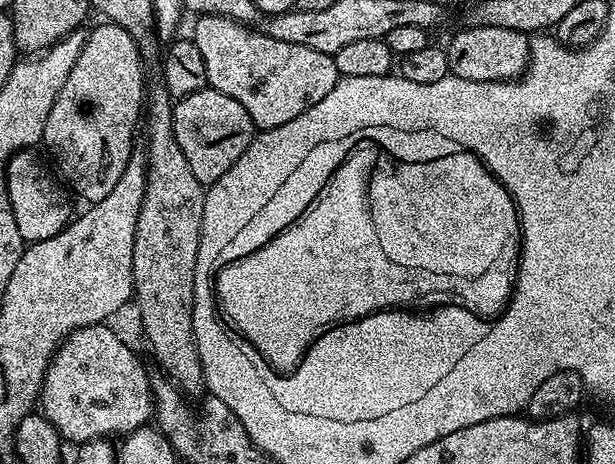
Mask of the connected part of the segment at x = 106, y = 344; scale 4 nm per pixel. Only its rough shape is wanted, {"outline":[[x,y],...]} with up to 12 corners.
{"outline":[[107,323],[49,362],[39,411],[76,446],[154,416],[153,377]]}

